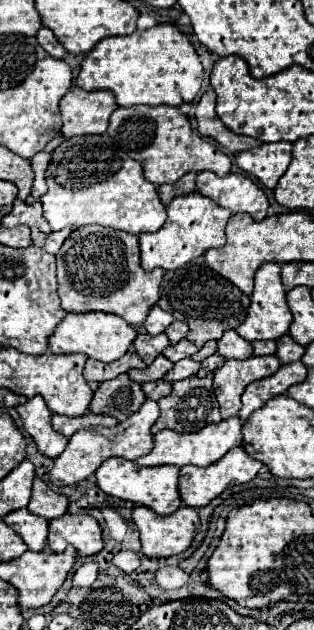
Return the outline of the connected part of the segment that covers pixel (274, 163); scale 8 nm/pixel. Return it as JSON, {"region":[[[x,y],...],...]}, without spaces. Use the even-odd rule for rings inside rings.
{"region":[[[291,142],[261,144],[259,148],[239,152],[235,156],[235,162],[241,170],[259,178],[263,186],[275,188],[291,162],[291,148]]]}

